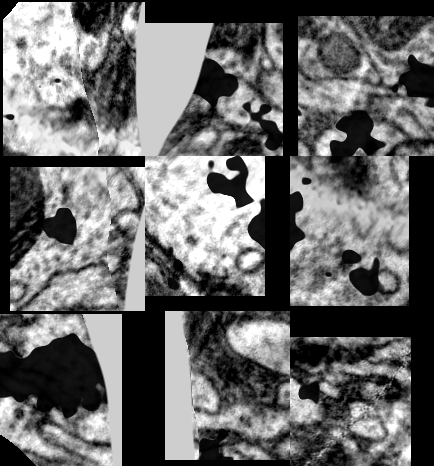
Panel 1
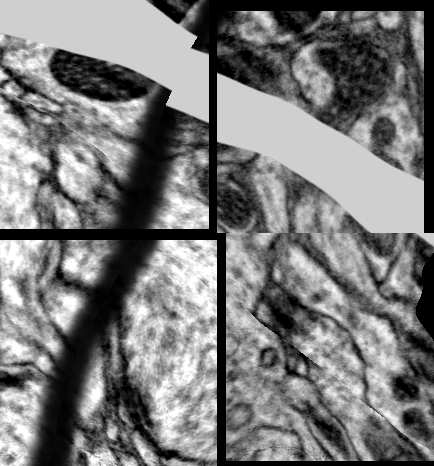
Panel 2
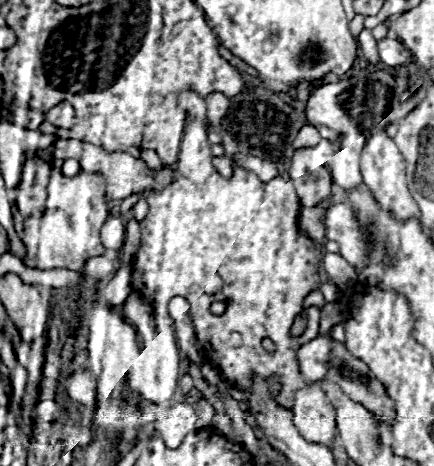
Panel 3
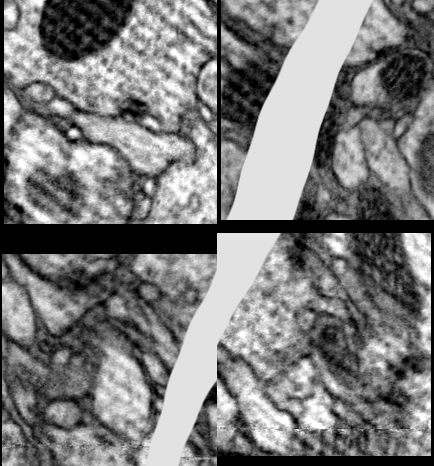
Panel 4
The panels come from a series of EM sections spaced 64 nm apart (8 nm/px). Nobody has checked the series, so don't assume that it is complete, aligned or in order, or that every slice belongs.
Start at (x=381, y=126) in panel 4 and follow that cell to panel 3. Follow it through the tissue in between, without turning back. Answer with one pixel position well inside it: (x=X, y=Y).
(x=384, y=170)

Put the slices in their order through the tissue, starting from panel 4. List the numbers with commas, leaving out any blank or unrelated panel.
4, 3, 1, 2

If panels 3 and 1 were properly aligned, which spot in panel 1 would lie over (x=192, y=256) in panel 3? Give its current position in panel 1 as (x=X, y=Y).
(x=219, y=220)

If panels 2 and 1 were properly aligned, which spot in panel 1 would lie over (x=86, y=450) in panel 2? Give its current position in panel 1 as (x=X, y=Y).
(x=347, y=427)

